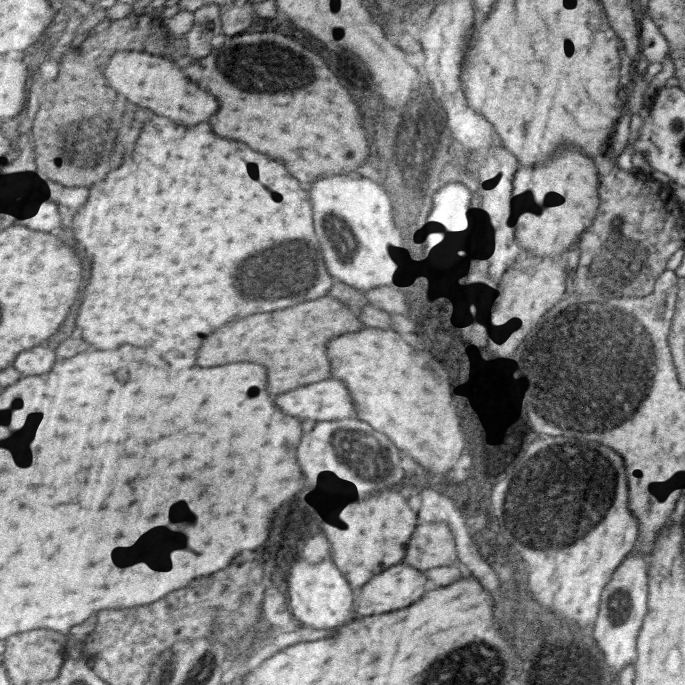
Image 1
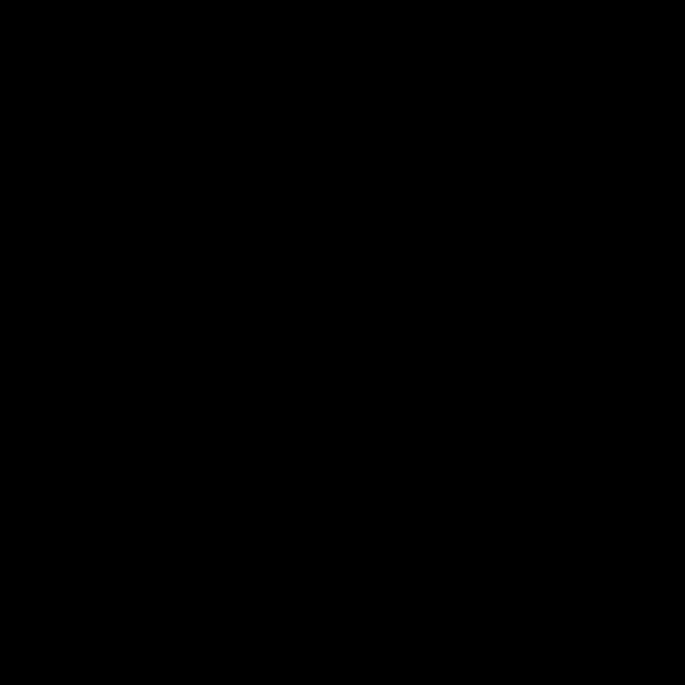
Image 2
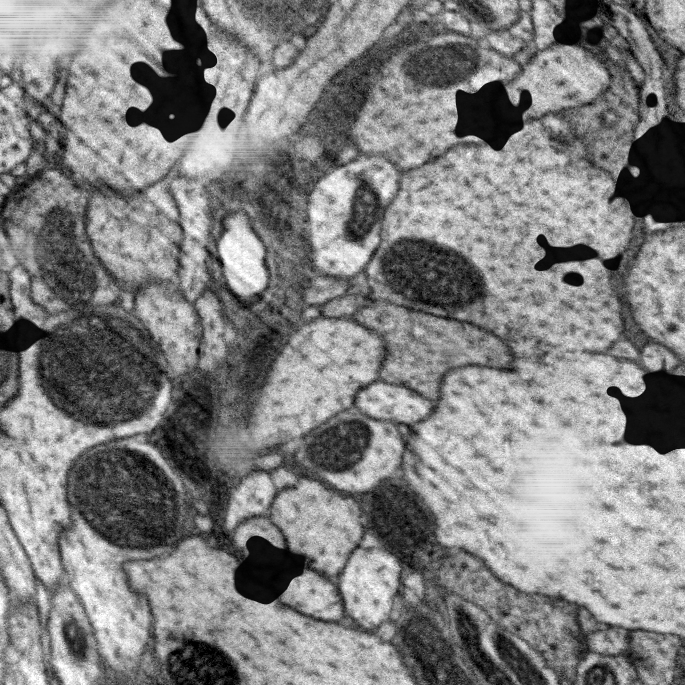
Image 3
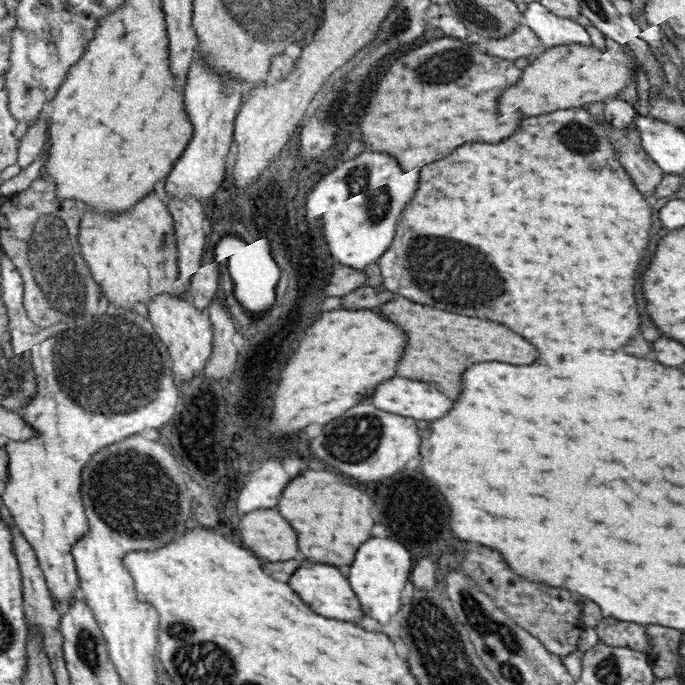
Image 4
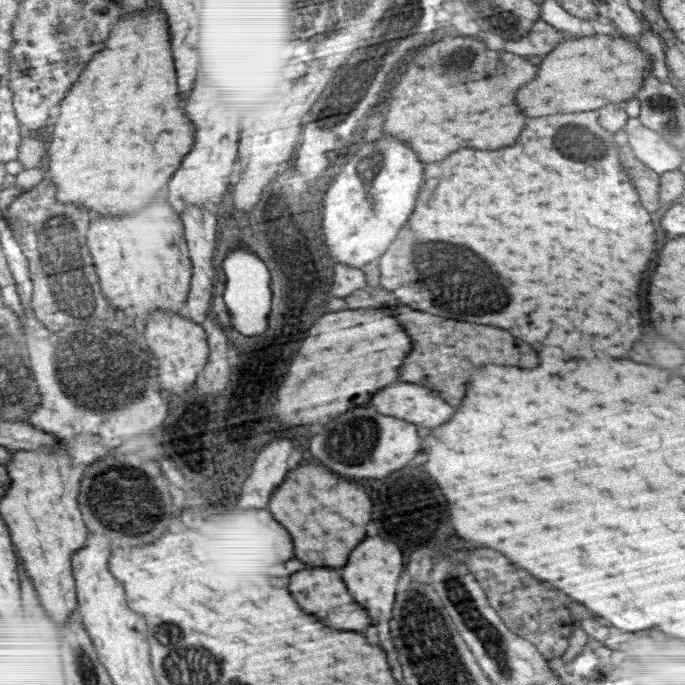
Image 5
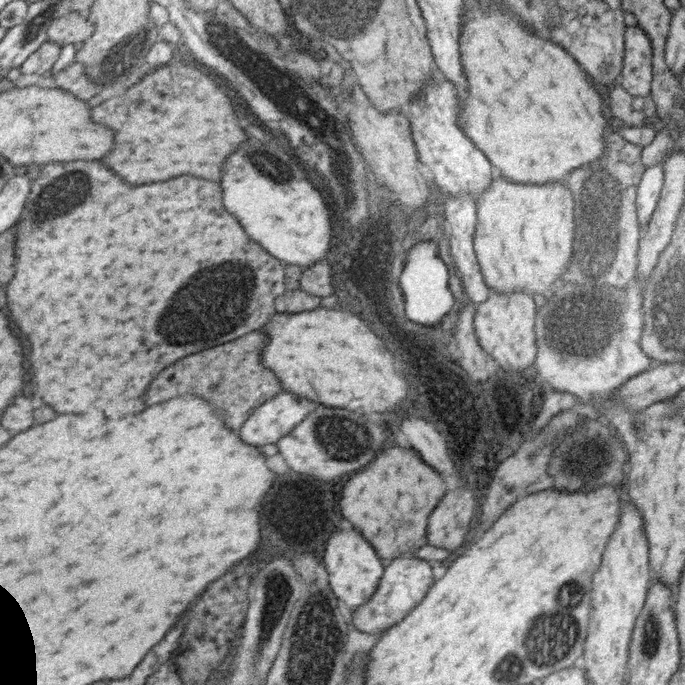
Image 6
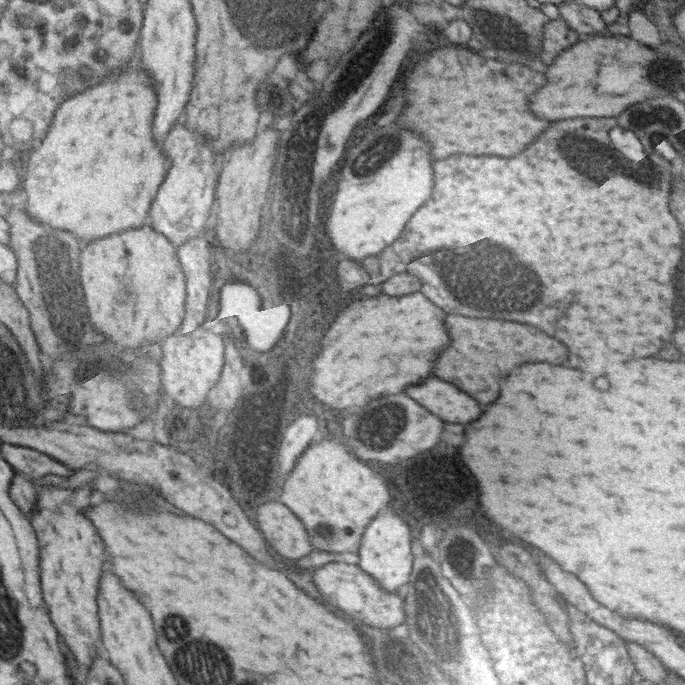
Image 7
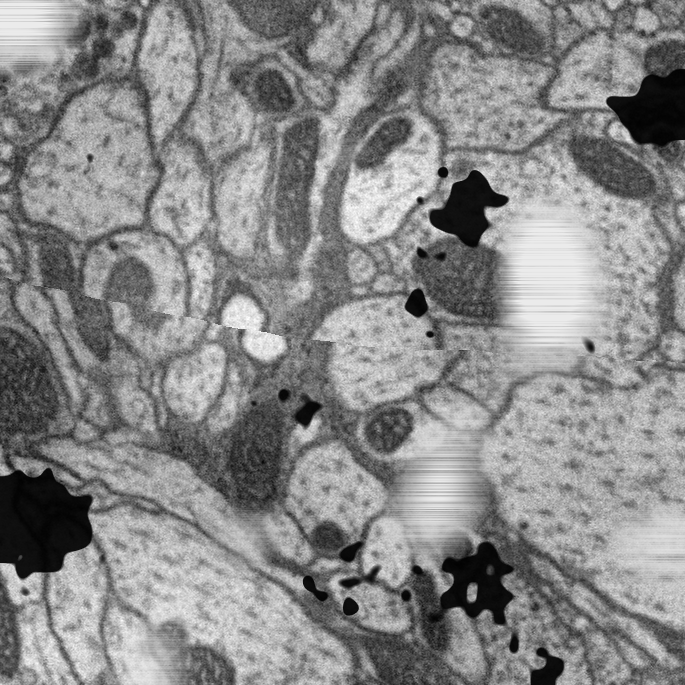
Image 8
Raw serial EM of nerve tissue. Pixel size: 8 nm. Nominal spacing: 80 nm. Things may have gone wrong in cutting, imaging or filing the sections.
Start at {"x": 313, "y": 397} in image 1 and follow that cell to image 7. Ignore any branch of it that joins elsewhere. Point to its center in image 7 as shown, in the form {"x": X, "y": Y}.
{"x": 440, "y": 398}

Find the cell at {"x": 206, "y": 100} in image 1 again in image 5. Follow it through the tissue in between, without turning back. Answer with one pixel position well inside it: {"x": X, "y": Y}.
{"x": 582, "y": 73}

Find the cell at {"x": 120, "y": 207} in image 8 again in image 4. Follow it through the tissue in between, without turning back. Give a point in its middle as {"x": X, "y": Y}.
{"x": 117, "y": 124}

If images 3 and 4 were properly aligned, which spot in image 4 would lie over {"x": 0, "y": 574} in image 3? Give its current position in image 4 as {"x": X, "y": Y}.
{"x": 8, "y": 570}

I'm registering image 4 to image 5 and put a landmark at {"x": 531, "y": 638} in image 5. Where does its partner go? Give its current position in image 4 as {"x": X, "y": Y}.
{"x": 539, "y": 634}

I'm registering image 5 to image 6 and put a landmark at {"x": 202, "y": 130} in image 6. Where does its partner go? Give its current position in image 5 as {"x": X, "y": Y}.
{"x": 440, "y": 108}

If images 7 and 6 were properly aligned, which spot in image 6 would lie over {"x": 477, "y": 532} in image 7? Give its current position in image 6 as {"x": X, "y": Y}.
{"x": 258, "y": 558}

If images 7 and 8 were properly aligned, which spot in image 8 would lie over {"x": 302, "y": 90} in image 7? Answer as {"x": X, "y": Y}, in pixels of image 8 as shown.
{"x": 303, "y": 82}

